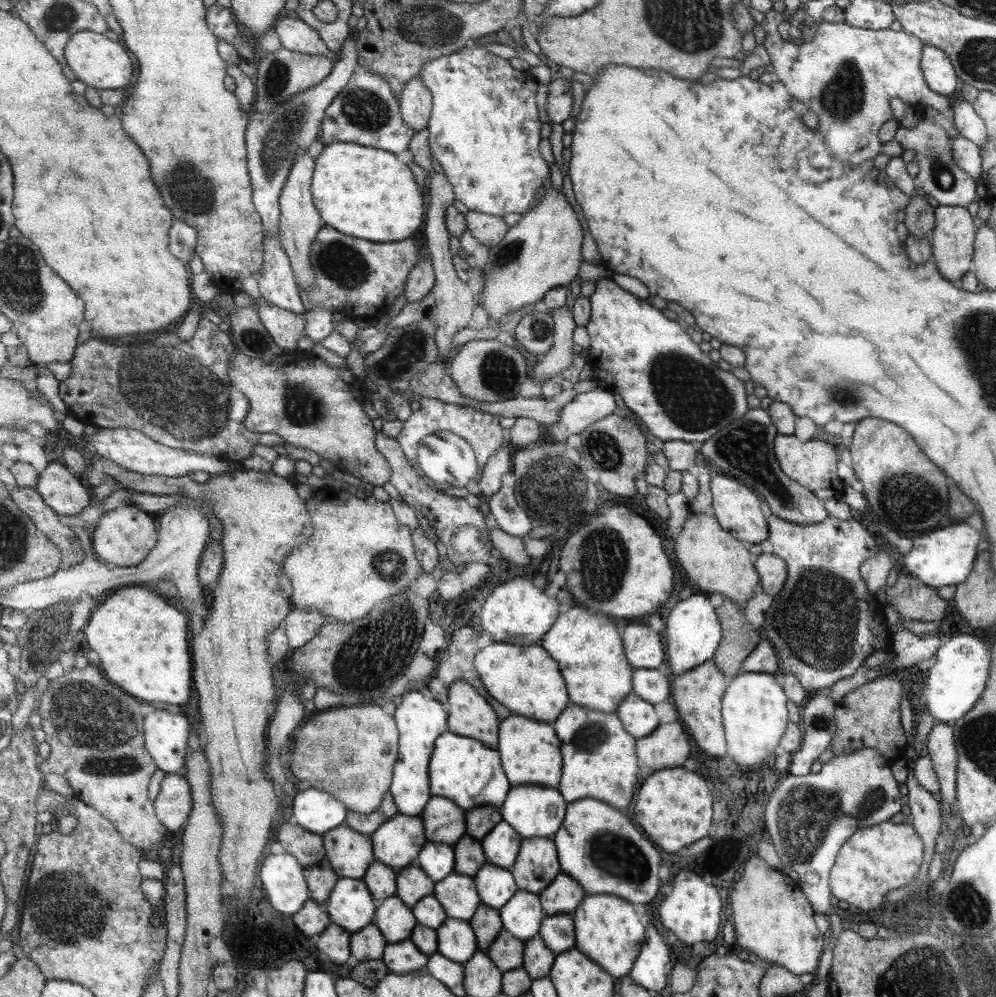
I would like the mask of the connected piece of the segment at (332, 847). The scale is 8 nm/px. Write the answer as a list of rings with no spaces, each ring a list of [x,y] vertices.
[[[343,824],[324,834],[332,867],[340,877],[361,880],[376,860],[372,837]]]

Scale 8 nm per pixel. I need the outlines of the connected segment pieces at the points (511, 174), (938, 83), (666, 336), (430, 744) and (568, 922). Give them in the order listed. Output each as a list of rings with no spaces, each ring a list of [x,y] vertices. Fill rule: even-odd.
[[[476,45],[475,48],[465,47],[453,54],[428,62],[422,68],[419,77],[434,96],[434,111],[428,127],[430,148],[433,157],[440,163],[449,183],[453,186],[456,200],[465,204],[473,212],[482,212],[491,214],[491,216],[502,217],[503,214],[509,214],[509,212],[523,215],[529,211],[541,196],[543,182],[552,178],[549,164],[547,164],[547,156],[543,156],[543,123],[546,119],[543,112],[539,111],[539,80],[535,80],[535,72],[519,71],[519,68],[512,68],[507,59],[493,55],[485,47]]]
[[[923,46],[920,60],[922,75],[929,88],[941,96],[950,96],[957,86],[958,77],[950,59],[942,49]]]
[[[604,276],[594,283],[594,291],[588,296],[590,316],[584,326],[589,336],[586,362],[593,368],[592,378],[598,388],[616,396],[619,406],[639,418],[651,435],[663,443],[668,440],[703,442],[747,412],[741,380],[731,376],[729,371],[719,370],[717,362],[711,362],[709,355],[701,352],[697,343],[691,342],[675,322],[665,320],[665,316],[647,300],[629,294],[611,282],[611,278]]]
[[[409,692],[407,696],[403,696],[395,718],[400,730],[400,751],[394,766],[390,791],[396,800],[399,813],[421,817],[433,796],[430,764],[437,740],[450,730],[450,711],[447,704],[435,698],[427,698],[421,692]]]
[[[569,914],[546,915],[539,927],[538,935],[552,953],[559,954],[575,944],[573,924],[574,920],[569,918]]]

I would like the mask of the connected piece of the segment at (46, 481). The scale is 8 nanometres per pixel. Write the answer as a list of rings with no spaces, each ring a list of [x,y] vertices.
[[[51,463],[40,473],[37,490],[57,514],[72,520],[93,497],[90,486],[61,463]]]

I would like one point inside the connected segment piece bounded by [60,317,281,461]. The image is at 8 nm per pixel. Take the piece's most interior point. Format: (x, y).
(178, 392)

